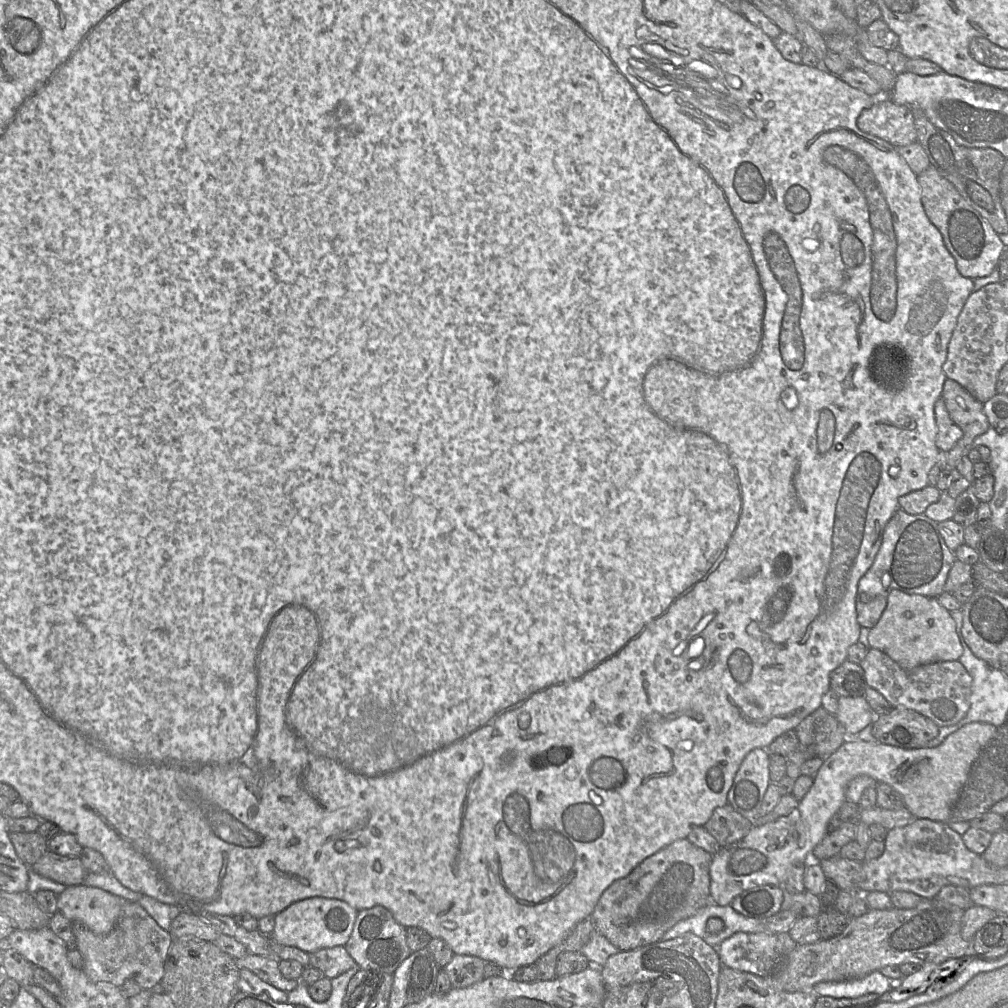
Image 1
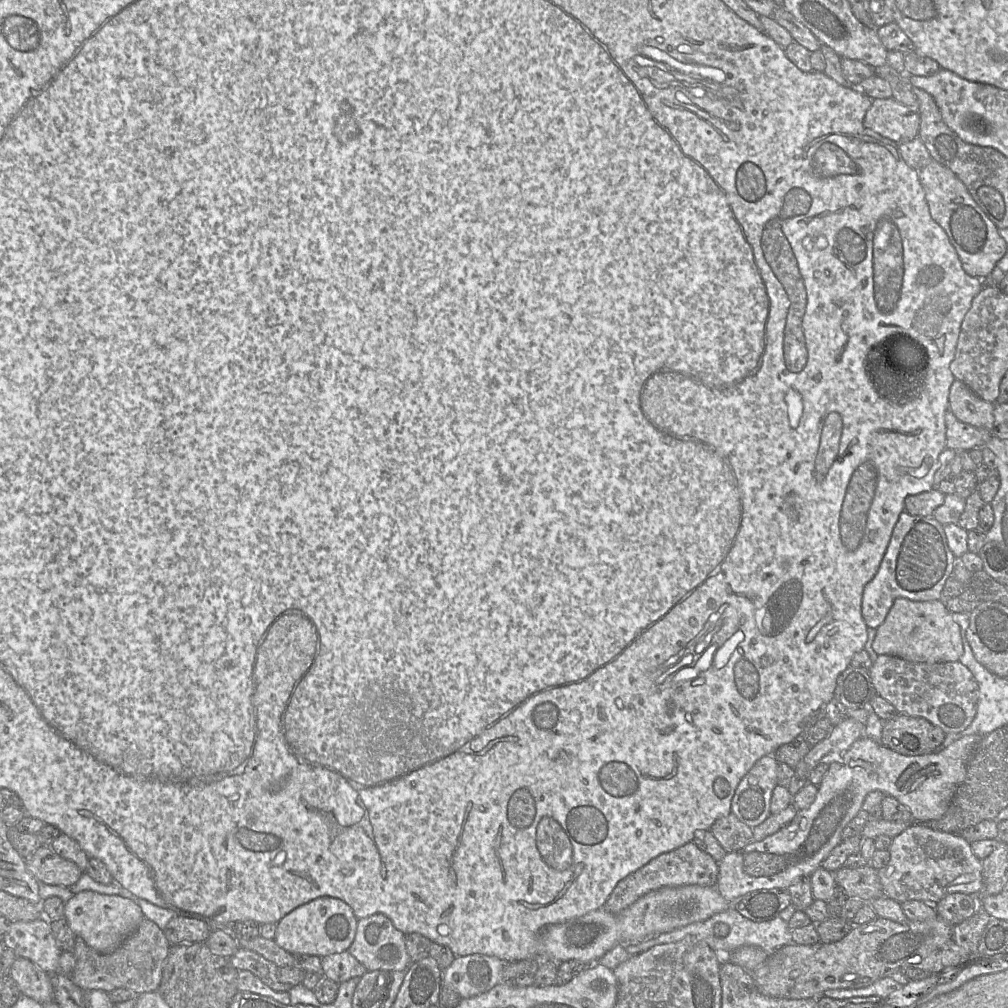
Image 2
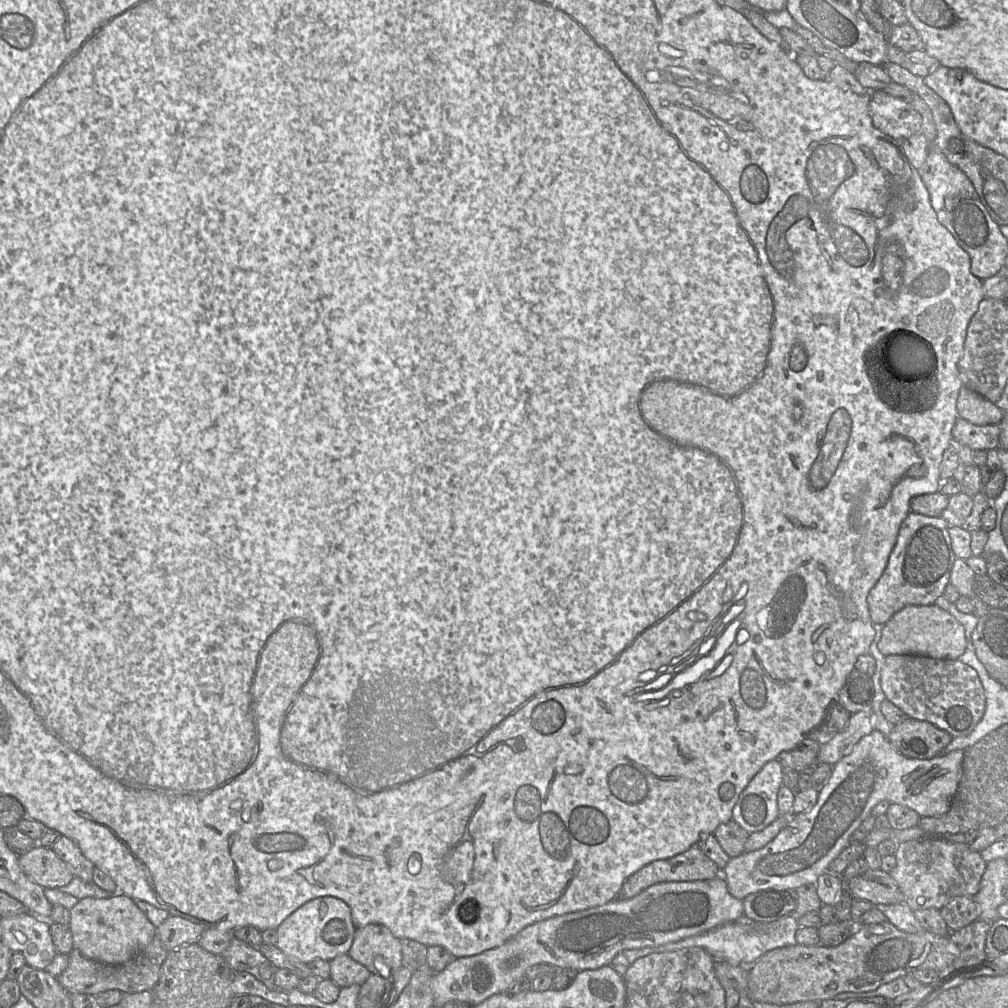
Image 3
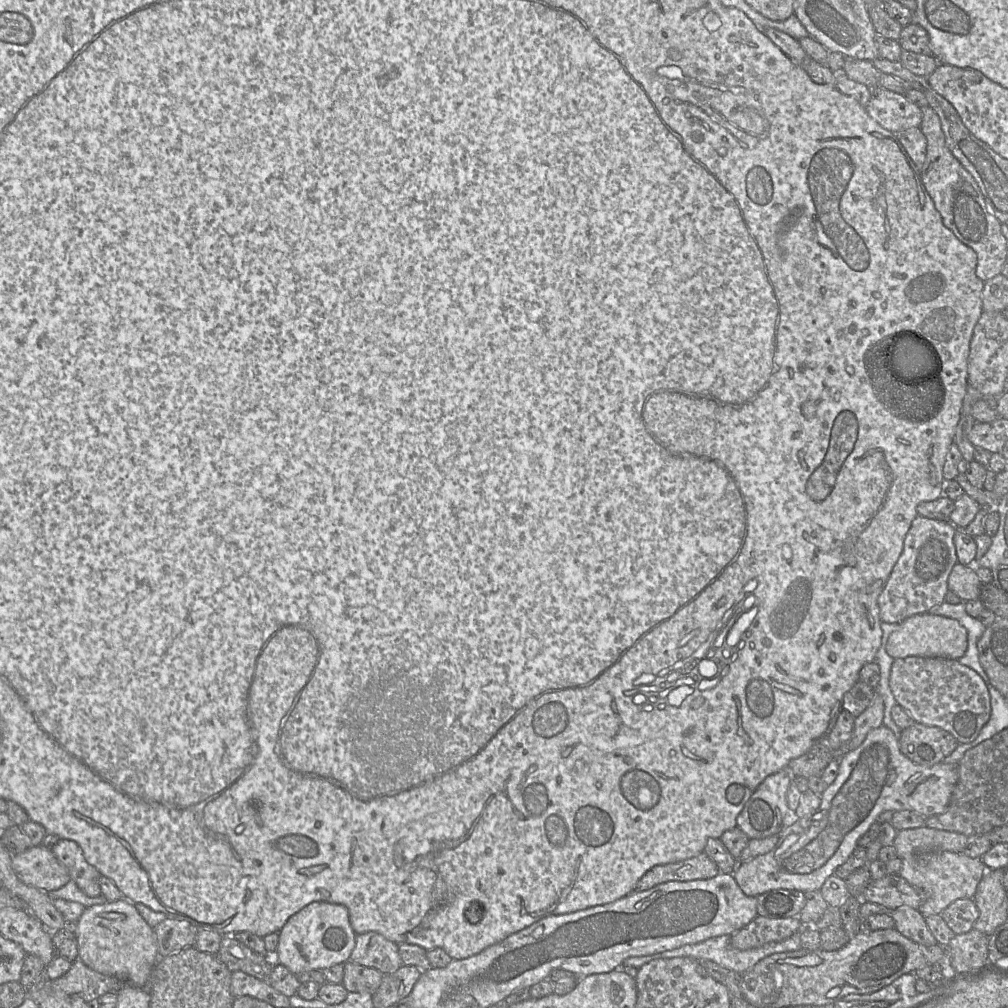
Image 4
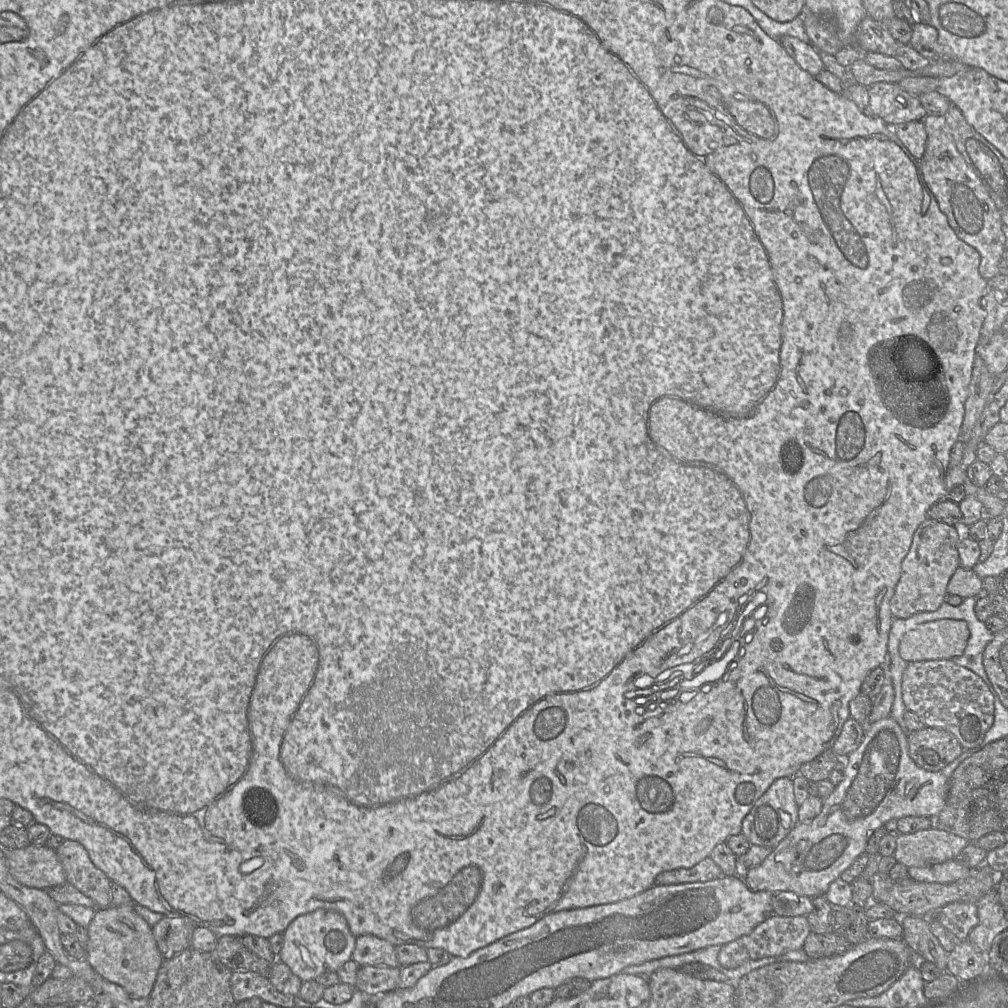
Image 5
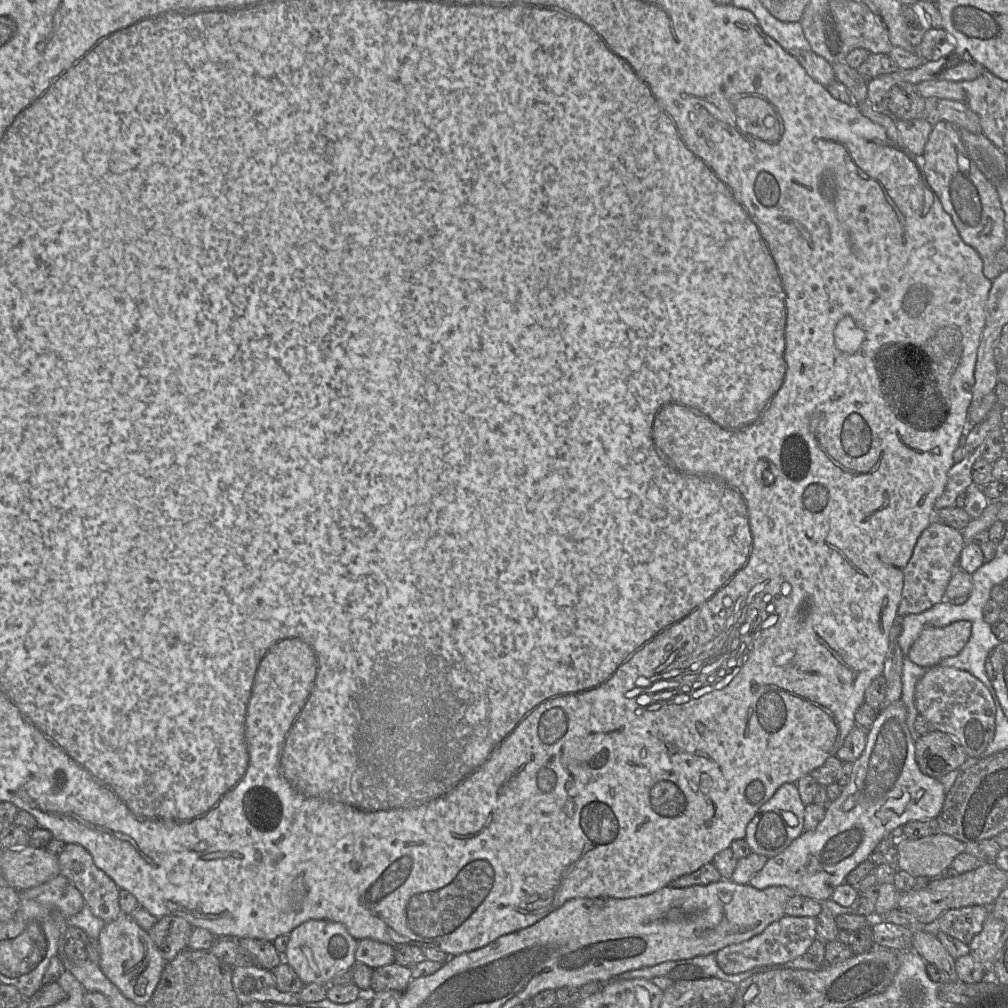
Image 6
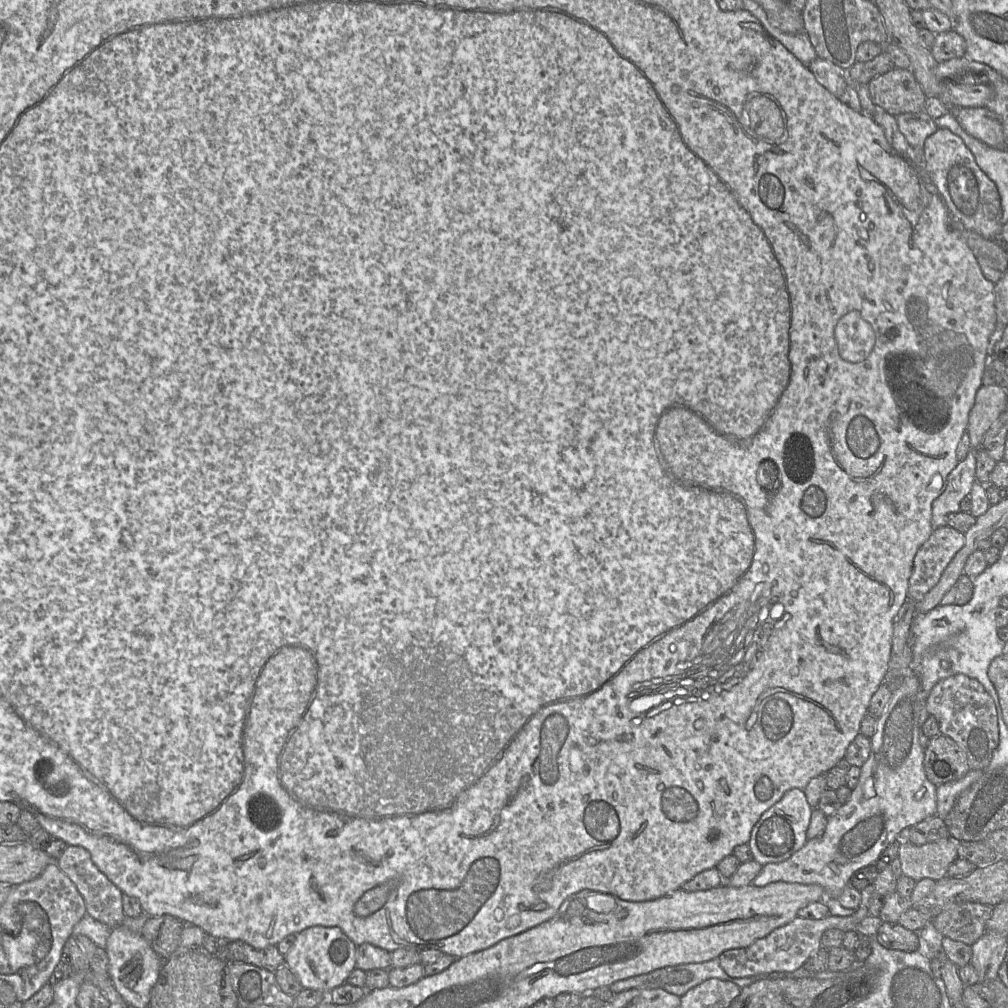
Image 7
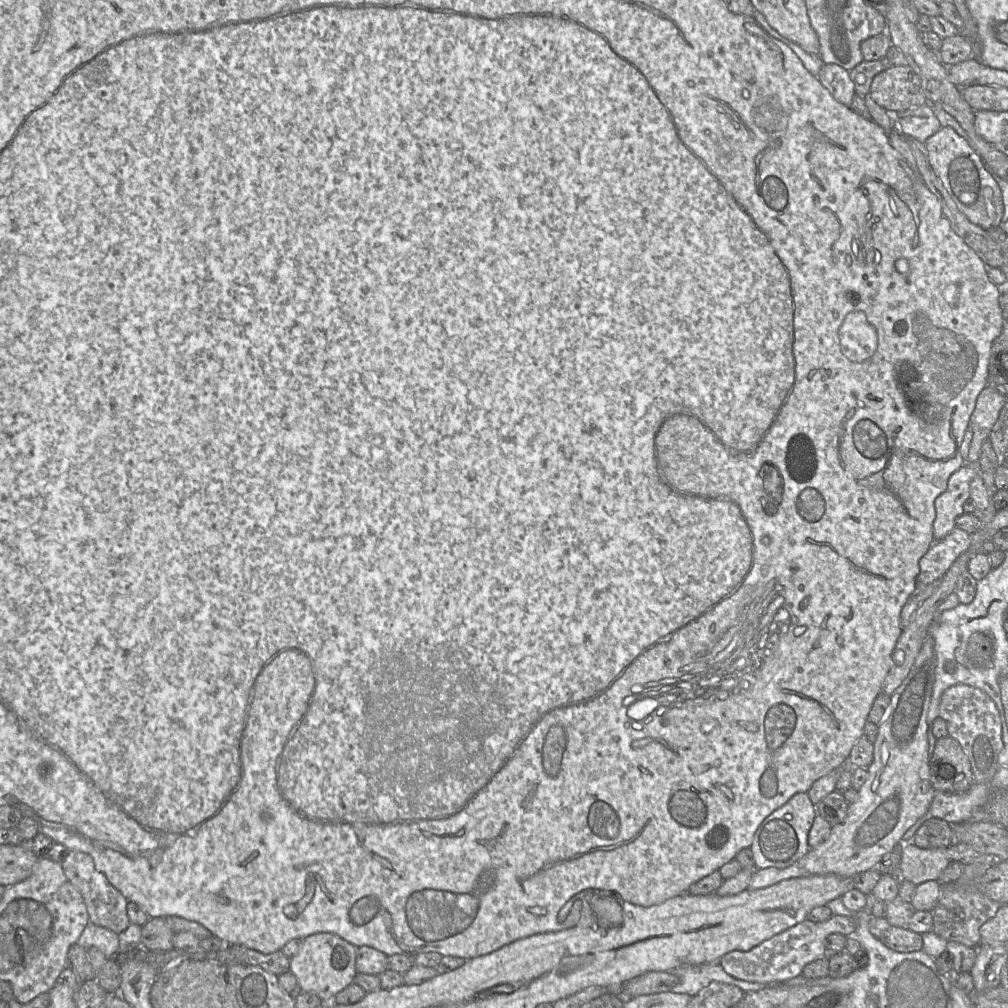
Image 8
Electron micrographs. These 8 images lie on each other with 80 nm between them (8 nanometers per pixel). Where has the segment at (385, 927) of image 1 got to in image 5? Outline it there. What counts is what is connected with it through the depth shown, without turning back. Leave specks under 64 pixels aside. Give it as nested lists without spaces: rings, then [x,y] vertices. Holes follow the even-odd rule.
[[[364,934],[356,938],[352,960],[359,966],[399,967],[395,947],[388,940]]]

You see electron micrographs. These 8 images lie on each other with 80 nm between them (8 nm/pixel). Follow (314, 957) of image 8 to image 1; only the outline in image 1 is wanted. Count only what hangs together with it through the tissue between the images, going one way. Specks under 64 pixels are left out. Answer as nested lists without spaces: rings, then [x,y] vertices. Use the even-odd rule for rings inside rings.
[[[315,896],[292,903],[275,915],[272,939],[282,945],[312,953],[322,948],[345,946],[354,928],[358,910],[337,898]]]

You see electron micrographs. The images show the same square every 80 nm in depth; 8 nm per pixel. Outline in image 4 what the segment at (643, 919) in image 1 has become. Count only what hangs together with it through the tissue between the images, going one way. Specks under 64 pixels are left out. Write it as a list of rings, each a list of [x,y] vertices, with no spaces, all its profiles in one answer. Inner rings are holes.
[[[702,852],[683,861],[652,867],[638,881],[635,891],[648,890],[668,881],[709,879],[719,873],[716,863],[705,852]]]

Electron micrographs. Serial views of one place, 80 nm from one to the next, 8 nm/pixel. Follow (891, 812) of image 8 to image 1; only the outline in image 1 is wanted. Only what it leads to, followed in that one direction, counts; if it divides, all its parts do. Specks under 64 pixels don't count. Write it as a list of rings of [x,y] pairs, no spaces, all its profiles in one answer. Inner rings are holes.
[[[971,722],[948,735],[940,745],[917,749],[872,744],[856,737],[847,738],[838,750],[824,760],[813,785],[794,810],[766,824],[753,825],[742,840],[721,847],[713,855],[710,901],[720,906],[730,905],[736,896],[755,886],[784,884],[785,875],[793,864],[804,863],[807,866],[812,861],[814,848],[829,832],[831,819],[846,802],[848,784],[860,775],[894,788],[914,818],[949,821],[974,762],[996,731],[994,725]]]

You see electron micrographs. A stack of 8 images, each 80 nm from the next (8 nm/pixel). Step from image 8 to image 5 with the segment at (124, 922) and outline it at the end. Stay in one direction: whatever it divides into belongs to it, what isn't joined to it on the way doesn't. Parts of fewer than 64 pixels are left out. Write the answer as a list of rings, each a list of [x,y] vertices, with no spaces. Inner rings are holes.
[[[64,840],[55,851],[67,883],[91,898],[98,909],[112,906],[112,881],[93,864],[83,845],[74,840]]]

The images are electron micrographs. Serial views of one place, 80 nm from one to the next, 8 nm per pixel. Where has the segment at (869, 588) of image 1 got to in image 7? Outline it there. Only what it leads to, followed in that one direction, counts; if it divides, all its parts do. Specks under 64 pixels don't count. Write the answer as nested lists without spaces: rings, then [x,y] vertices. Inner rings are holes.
[[[948,525],[933,530],[914,557],[907,599],[919,603],[964,544],[965,534]]]

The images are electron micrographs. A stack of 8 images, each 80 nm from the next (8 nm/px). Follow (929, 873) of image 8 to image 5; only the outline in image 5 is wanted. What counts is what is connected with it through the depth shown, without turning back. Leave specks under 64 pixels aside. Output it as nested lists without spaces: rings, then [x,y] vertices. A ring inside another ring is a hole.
[[[933,828],[896,834],[894,857],[907,868],[924,867],[955,859],[968,842],[963,837]]]

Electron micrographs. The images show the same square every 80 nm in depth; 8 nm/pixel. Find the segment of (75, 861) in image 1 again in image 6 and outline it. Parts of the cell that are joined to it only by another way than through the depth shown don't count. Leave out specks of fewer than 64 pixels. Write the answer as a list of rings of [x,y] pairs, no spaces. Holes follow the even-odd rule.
[[[30,845],[4,849],[1,867],[10,886],[20,891],[39,886],[59,875],[57,857],[45,848]]]

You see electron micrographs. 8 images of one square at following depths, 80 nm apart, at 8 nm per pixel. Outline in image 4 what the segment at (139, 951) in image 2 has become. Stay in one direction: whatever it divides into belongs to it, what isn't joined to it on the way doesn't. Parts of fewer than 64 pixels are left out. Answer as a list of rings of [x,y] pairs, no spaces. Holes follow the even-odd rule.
[[[76,959],[63,976],[52,980],[52,985],[67,996],[96,1003],[101,995],[109,991],[117,993],[128,984],[117,977],[99,973]]]

